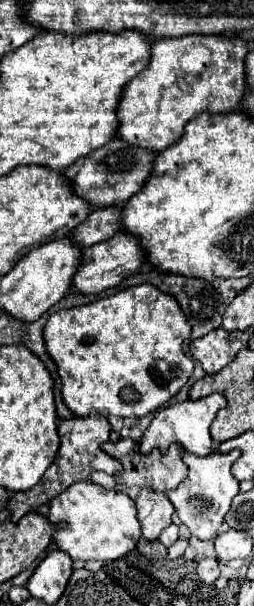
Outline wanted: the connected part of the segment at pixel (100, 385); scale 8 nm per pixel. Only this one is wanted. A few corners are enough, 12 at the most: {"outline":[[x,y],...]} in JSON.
{"outline":[[151,284],[43,328],[75,416],[141,418],[187,384],[191,324]]}

